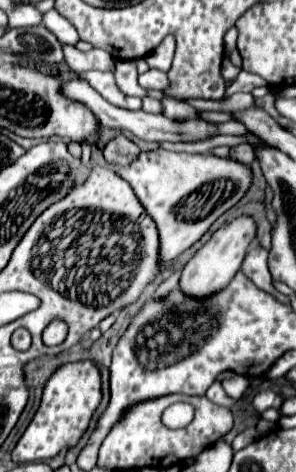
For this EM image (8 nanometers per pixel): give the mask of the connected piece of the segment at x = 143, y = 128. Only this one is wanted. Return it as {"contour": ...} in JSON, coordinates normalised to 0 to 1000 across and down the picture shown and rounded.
{"contour":[[[270,167],[264,172],[216,172],[209,189],[236,210],[257,210],[257,214],[284,218],[324,244],[324,252],[338,252],[345,265],[385,269],[385,273],[412,273],[412,278],[439,278],[459,290],[493,294],[493,299],[527,299],[527,303],[541,303],[541,299],[574,299],[574,303],[622,299],[622,303],[649,303],[649,299],[689,299],[689,294],[730,290],[730,286],[831,286],[838,282],[838,273],[804,256],[764,256],[764,261],[703,261],[689,252],[608,252],[601,256],[601,252],[568,252],[554,244],[514,244],[514,239],[493,239],[493,235],[405,231],[405,227],[372,222],[297,176],[284,176]]]}

